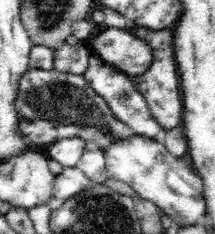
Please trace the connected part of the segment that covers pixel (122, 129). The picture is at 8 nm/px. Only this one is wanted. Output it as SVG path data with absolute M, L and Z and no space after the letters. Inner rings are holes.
M29 70L21 78L21 92L17 96L17 111L21 117L21 129L27 135L30 142L37 144L54 143L63 138L82 138L85 142L91 142L105 153L117 140L136 136L136 132L129 125L119 121L111 111L111 107L103 97L99 96L83 75L65 74L57 70Z

